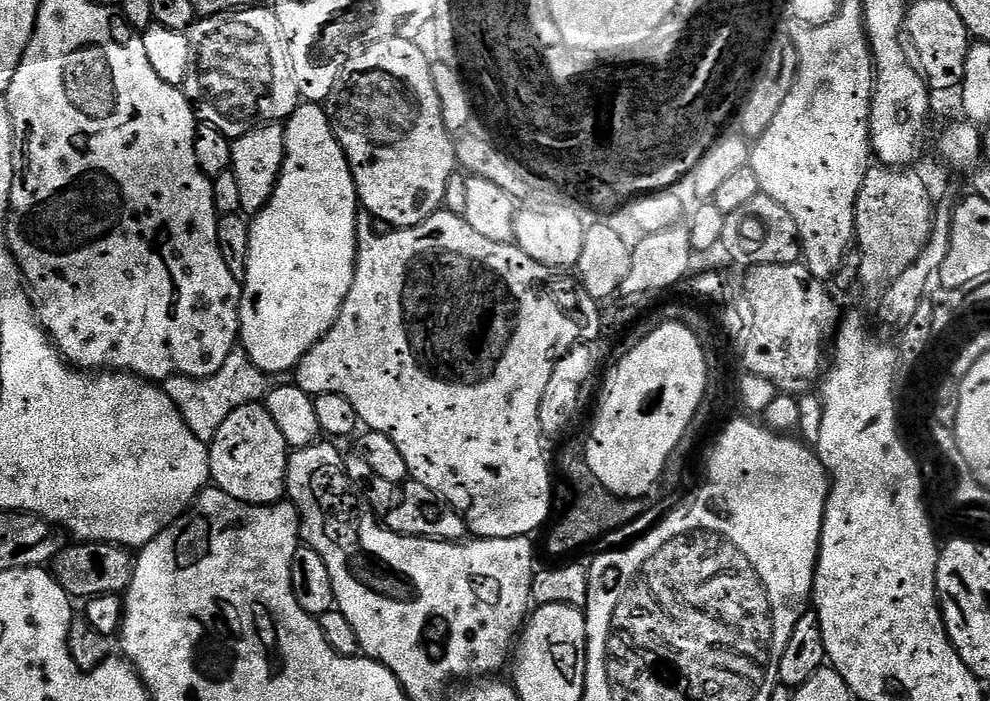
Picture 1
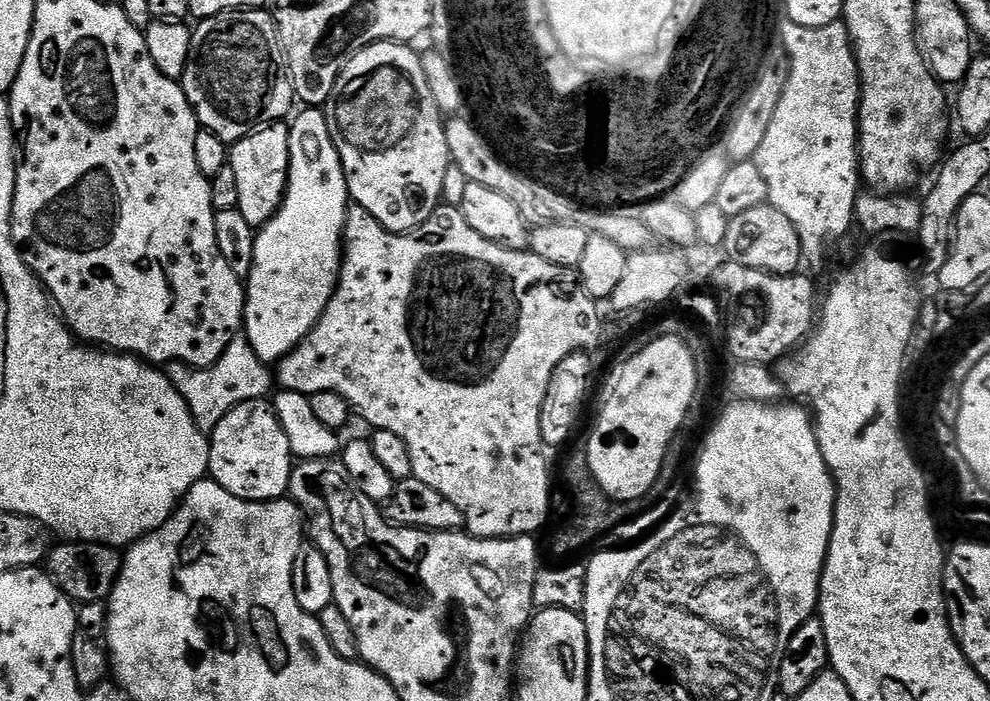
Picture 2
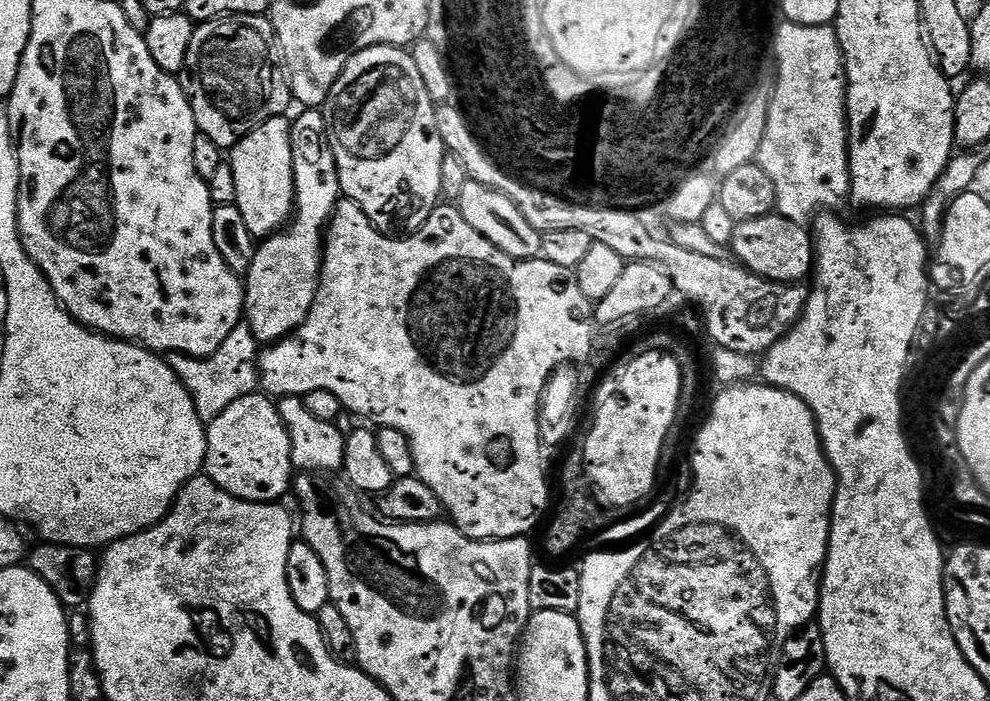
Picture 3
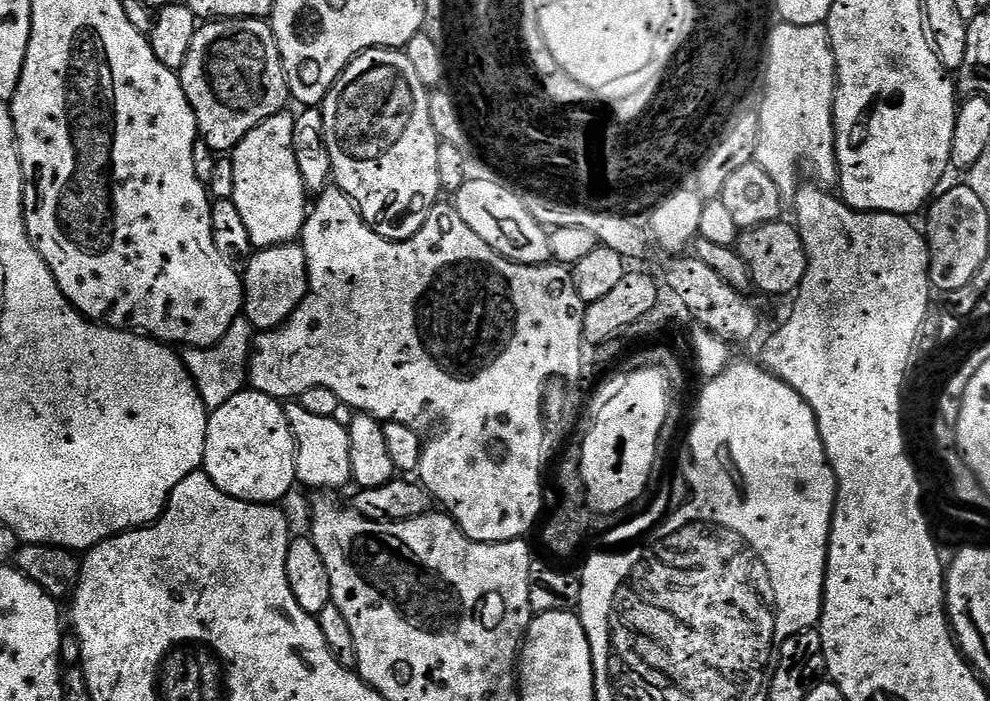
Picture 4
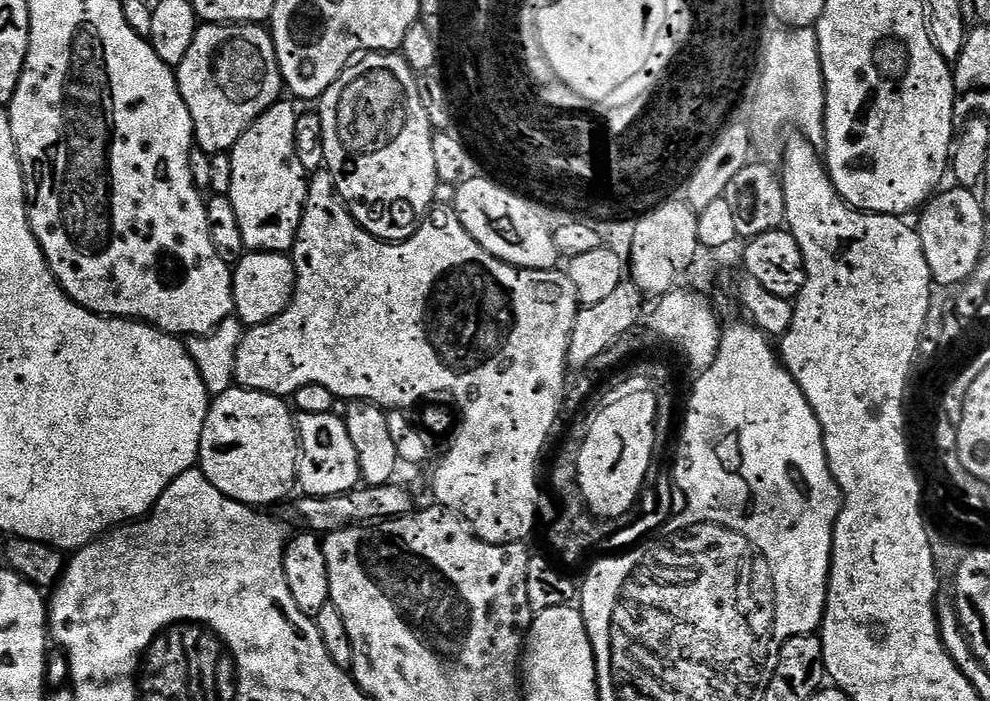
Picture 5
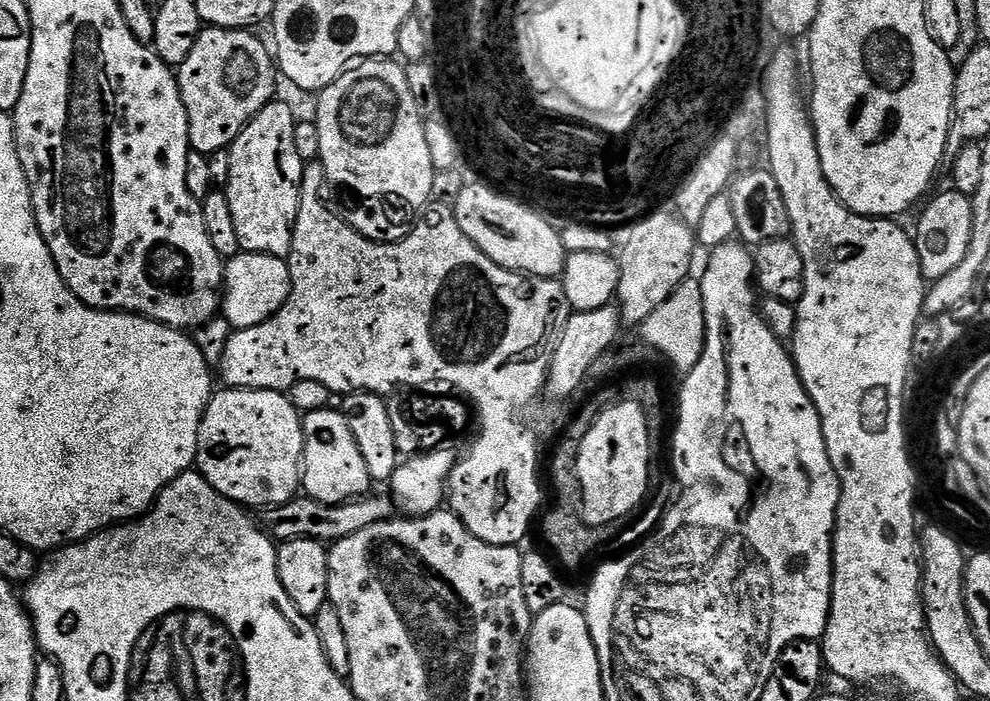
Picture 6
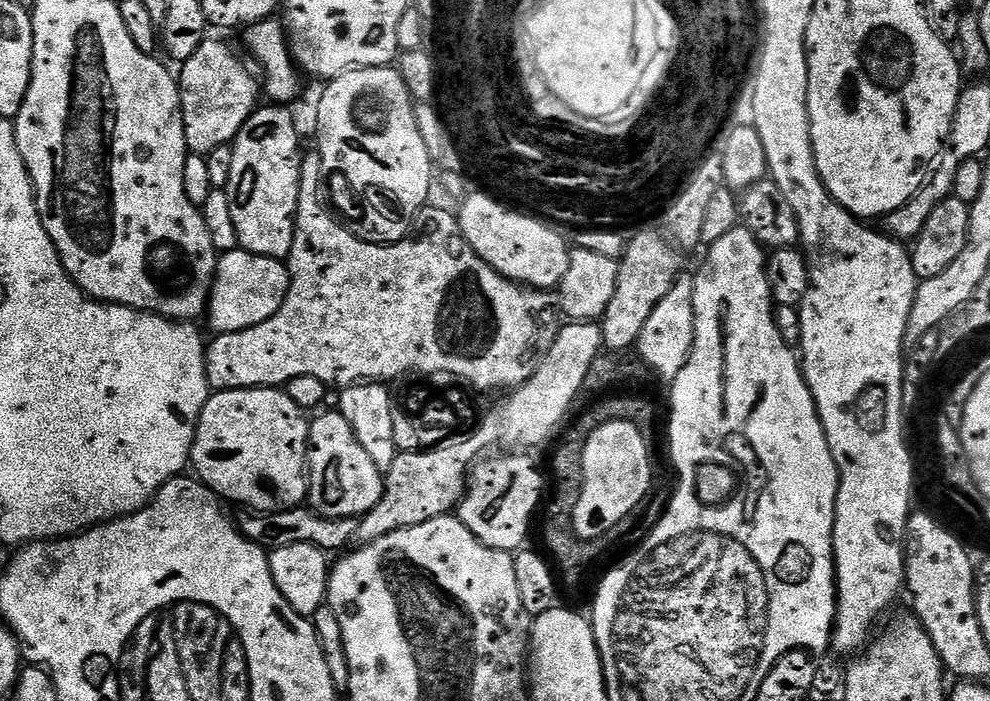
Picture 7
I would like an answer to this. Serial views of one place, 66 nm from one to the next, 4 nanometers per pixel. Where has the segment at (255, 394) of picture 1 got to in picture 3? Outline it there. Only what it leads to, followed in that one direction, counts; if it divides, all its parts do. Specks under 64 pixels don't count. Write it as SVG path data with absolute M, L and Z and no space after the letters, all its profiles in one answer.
M241 322L210 356L184 356L180 352L165 353L165 360L191 394L199 418L205 424L213 421L240 397L253 395L259 387L260 343L246 322Z

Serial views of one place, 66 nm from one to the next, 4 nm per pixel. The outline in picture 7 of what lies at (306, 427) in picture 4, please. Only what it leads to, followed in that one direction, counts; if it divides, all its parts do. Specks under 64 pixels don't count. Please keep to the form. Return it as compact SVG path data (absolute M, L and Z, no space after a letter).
M339 410L314 419L308 426L308 499L313 512L326 518L340 520L344 516L360 518L372 511L383 498L384 477L381 469L368 461L354 438L346 418Z

